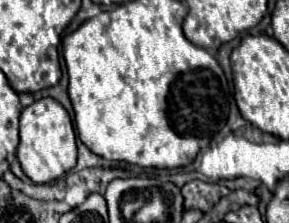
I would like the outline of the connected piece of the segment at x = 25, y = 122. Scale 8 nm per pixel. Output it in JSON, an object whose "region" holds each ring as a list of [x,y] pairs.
{"region":[[[41,98],[41,100],[33,102],[31,106],[23,108],[21,122],[19,122],[17,158],[19,158],[19,164],[21,164],[23,172],[35,184],[53,182],[75,166],[75,162],[77,162],[77,144],[75,144],[73,122],[71,122],[71,116],[67,114],[67,110],[57,100]]]}

